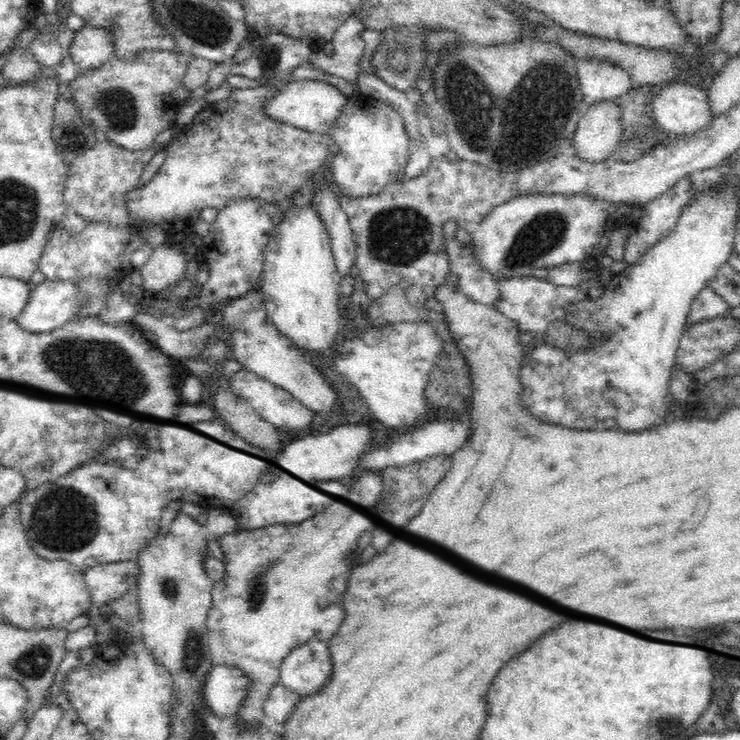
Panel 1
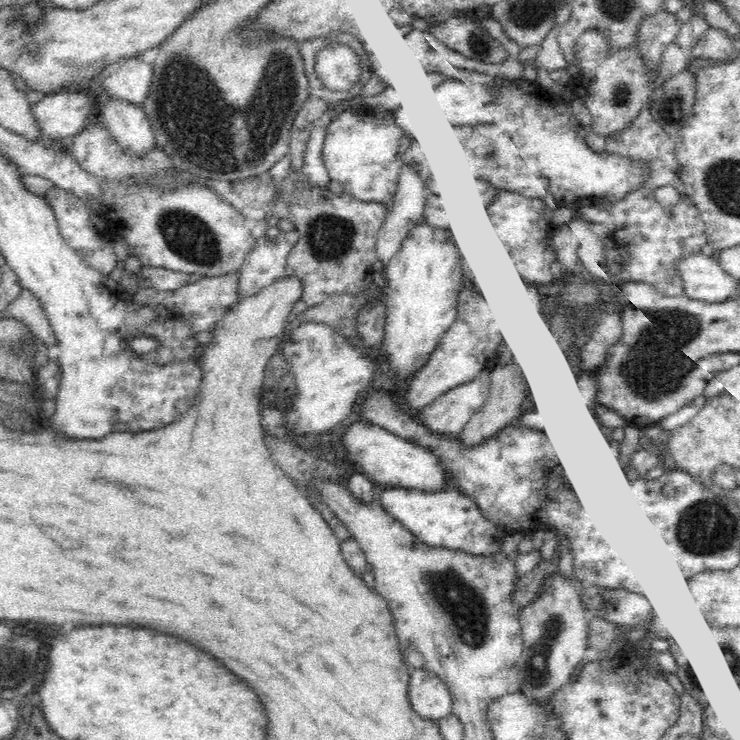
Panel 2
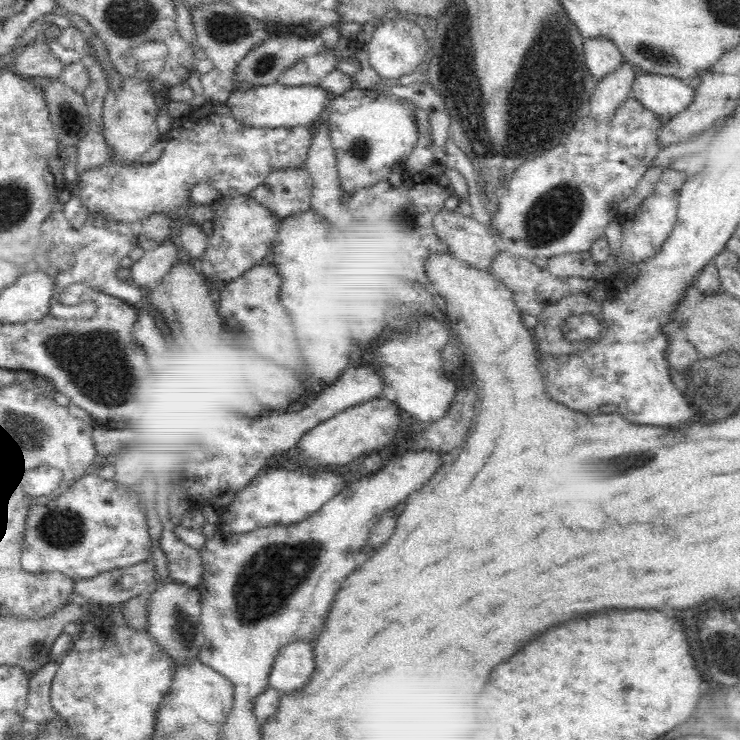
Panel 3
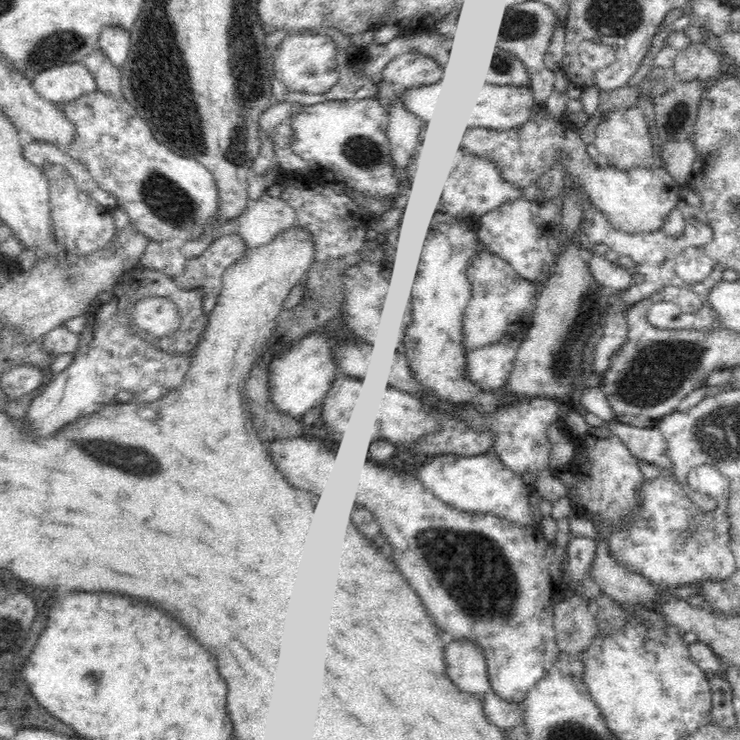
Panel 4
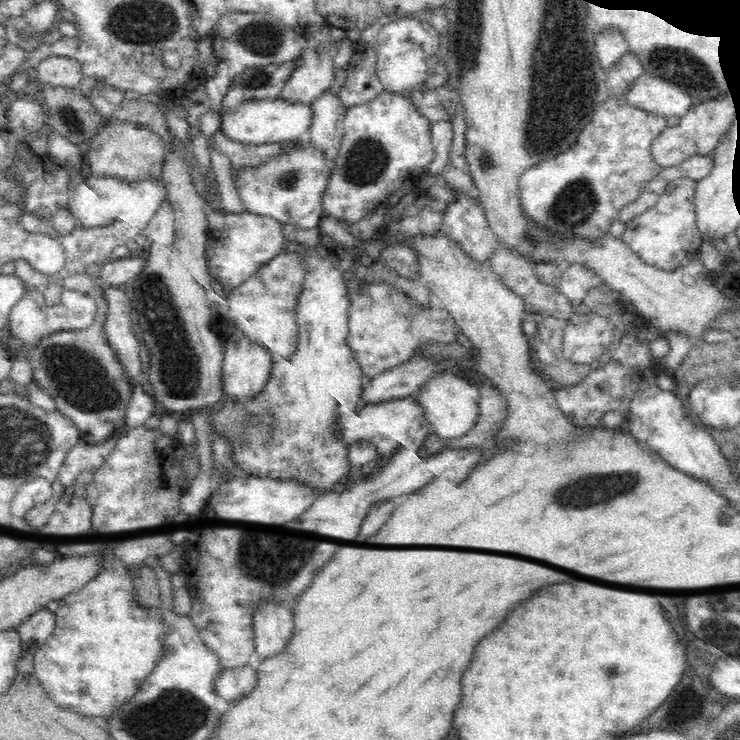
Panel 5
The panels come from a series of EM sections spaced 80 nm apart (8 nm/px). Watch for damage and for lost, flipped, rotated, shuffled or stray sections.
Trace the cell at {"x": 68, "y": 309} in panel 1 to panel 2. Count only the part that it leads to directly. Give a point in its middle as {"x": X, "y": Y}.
{"x": 706, "y": 279}

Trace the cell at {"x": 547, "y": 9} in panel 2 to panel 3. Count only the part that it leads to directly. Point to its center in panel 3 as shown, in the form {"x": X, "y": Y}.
{"x": 226, "y": 36}

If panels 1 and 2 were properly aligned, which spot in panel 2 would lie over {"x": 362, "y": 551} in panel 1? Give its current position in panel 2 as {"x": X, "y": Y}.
{"x": 375, "y": 585}

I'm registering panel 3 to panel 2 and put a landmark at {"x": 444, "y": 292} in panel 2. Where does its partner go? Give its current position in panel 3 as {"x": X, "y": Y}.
{"x": 286, "y": 275}

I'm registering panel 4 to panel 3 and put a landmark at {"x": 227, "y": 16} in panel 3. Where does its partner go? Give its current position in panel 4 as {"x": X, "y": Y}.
{"x": 529, "y": 13}

